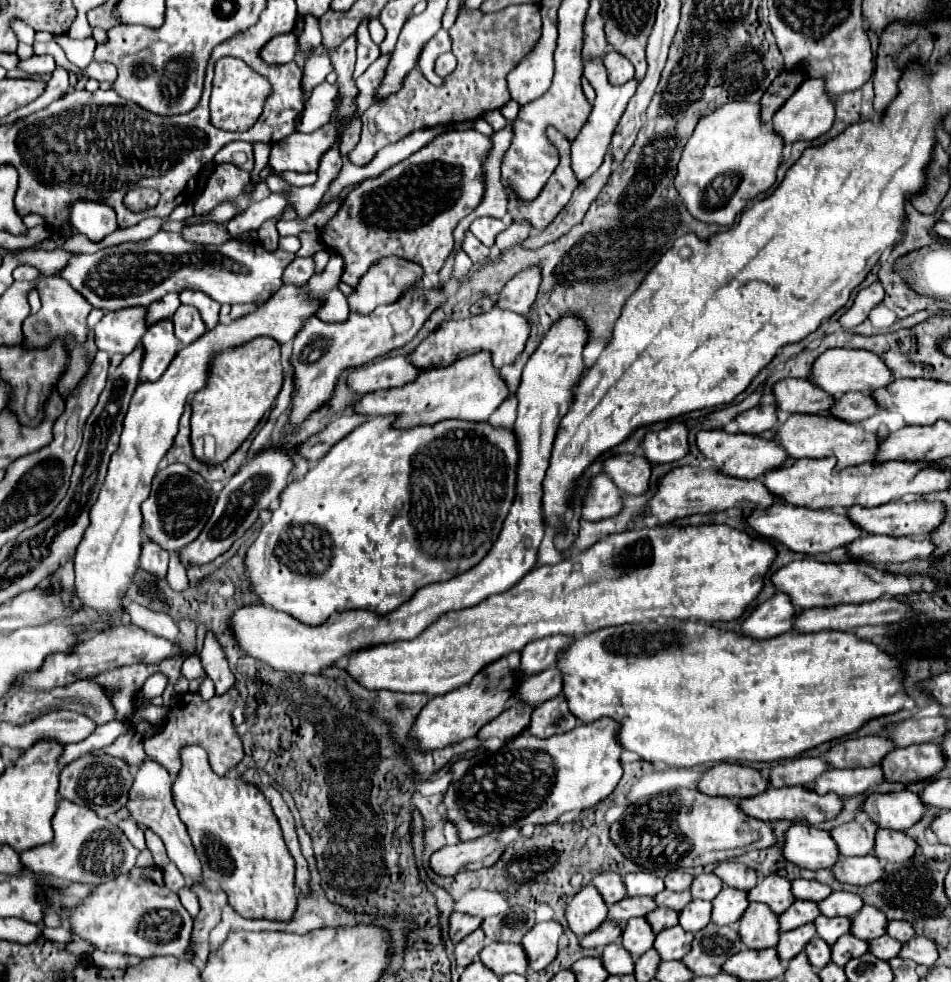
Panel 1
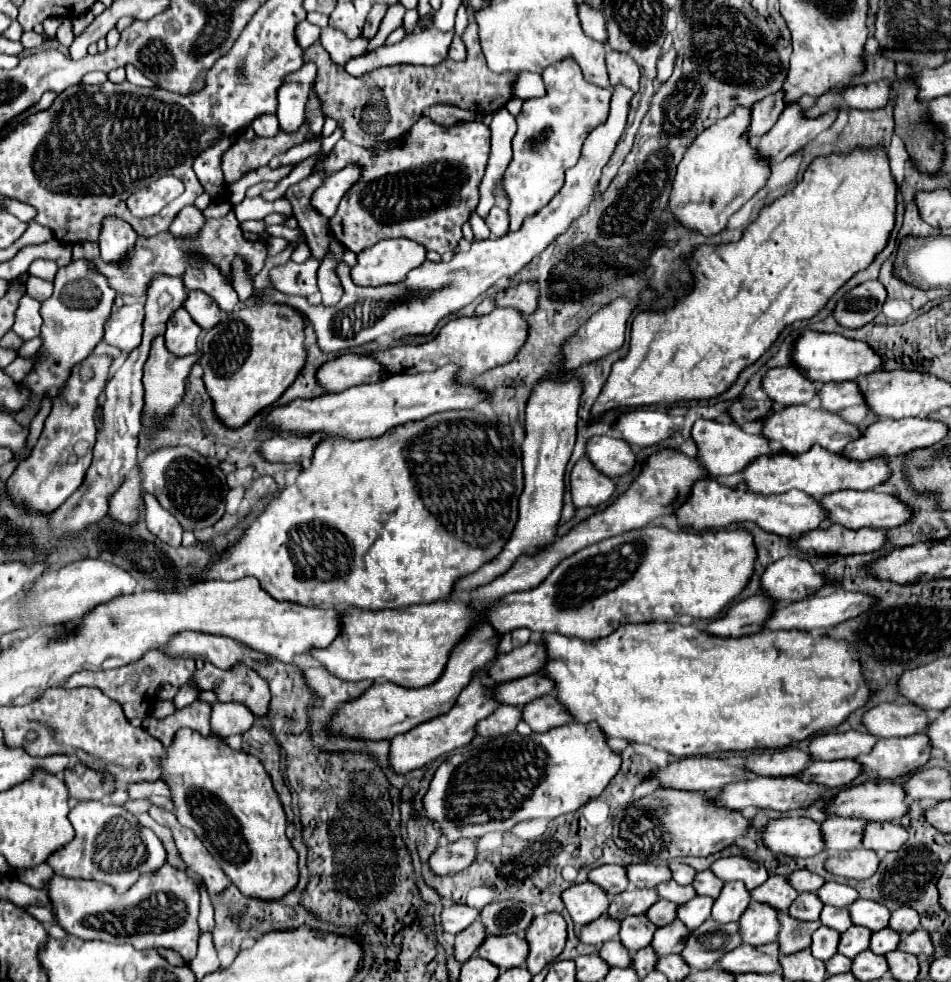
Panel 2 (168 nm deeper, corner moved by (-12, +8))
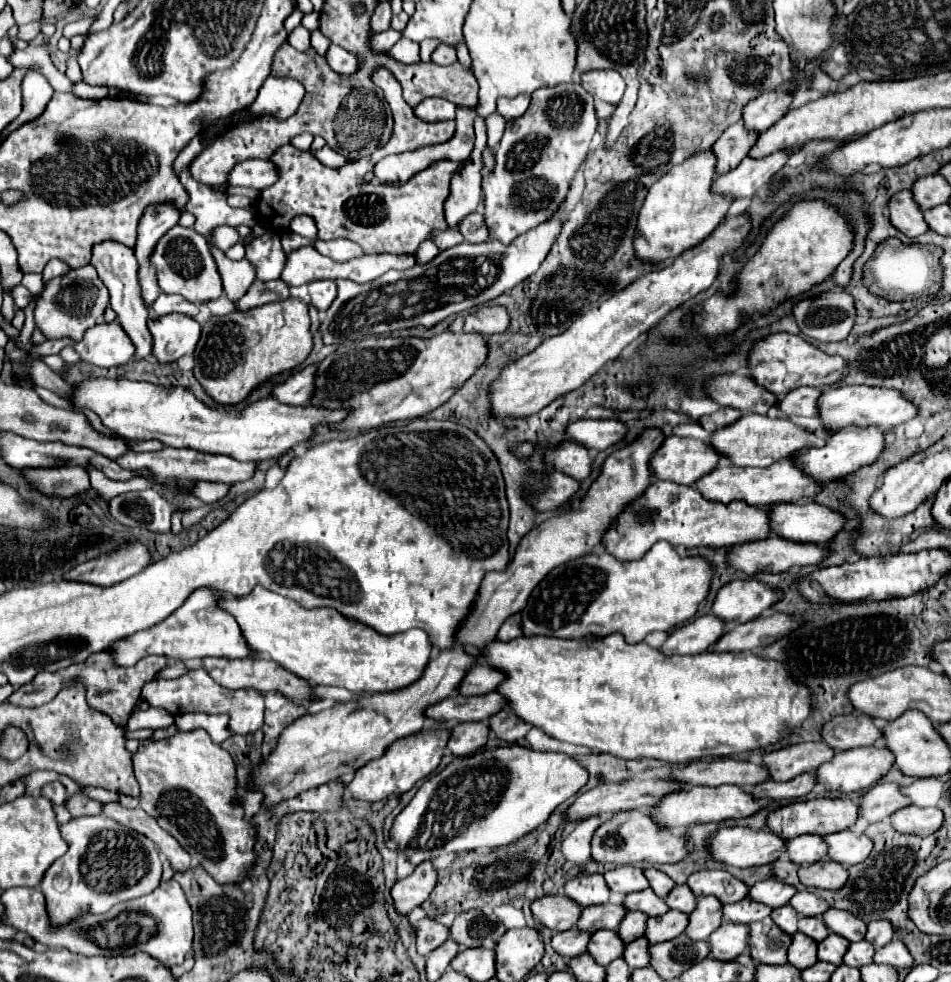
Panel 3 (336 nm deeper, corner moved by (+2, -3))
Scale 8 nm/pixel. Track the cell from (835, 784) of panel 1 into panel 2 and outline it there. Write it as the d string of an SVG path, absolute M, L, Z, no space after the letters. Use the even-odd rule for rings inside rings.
M838 759L838 761L812 761L808 769L802 773L804 781L820 783L826 787L846 787L862 773L862 765L854 759Z

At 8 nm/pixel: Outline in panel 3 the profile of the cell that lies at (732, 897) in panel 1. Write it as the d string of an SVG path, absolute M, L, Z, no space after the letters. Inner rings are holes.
M702 896L694 912L688 916L686 936L692 940L708 940L708 936L722 924L722 904L714 896Z

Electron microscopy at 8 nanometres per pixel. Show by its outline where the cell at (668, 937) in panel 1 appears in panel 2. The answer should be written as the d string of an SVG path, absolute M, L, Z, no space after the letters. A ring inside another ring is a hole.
M672 921L666 927L660 927L654 933L652 947L656 949L656 955L670 955L670 953L680 953L686 945L688 939L688 927L682 921Z

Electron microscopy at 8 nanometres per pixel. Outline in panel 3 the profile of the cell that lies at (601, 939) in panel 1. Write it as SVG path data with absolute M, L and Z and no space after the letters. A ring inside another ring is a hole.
M570 928L566 932L556 932L552 936L552 948L562 958L574 958L586 952L588 940L590 940L588 932L578 932L578 928Z

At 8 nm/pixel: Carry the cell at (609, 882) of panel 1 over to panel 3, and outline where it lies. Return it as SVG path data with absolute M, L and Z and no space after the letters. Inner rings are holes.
M602 874L572 878L564 884L562 890L568 898L572 898L582 908L590 904L604 904L610 898L610 888L606 886Z

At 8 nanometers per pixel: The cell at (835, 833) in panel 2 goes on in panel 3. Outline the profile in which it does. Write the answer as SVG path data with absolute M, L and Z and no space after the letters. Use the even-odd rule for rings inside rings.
M798 836L786 840L786 852L794 864L810 864L826 858L826 844L822 844L820 836Z

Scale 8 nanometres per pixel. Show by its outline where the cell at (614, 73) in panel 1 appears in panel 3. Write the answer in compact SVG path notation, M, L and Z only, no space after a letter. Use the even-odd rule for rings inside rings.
M590 70L582 74L582 86L610 104L618 104L624 94L624 80L616 70Z

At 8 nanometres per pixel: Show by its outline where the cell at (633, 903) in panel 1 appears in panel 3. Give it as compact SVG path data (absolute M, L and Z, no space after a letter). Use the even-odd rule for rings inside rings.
M598 904L598 906L586 906L582 908L582 914L576 922L578 930L582 932L596 932L600 928L608 928L608 930L616 930L622 916L626 914L626 908L622 908L620 904Z

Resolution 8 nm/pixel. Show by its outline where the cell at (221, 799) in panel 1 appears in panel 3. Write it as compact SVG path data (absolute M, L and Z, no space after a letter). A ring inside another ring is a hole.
M196 728L190 732L176 732L162 740L142 740L138 750L132 754L132 762L142 790L140 806L146 814L156 818L156 822L186 848L196 864L206 868L206 872L212 872L214 880L220 884L238 884L246 870L254 866L254 828L244 820L242 804L236 804L236 776L230 754L222 746L214 744L206 730Z

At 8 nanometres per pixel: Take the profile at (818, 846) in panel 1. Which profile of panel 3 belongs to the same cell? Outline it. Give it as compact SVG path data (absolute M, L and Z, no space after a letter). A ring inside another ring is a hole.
M718 828L708 842L710 858L736 868L768 864L784 854L784 840L772 832L754 832L750 828Z

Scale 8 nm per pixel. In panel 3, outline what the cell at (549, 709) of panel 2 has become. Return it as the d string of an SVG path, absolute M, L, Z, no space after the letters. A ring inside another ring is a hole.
M502 708L500 712L492 714L490 720L488 720L488 726L490 730L500 738L500 740L506 740L506 742L518 742L526 736L526 732L532 728L528 726L526 722L518 720L510 710Z

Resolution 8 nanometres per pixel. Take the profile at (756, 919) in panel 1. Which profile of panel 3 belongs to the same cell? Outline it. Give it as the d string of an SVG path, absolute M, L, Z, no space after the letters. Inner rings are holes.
M724 922L708 938L710 952L716 960L734 960L734 956L746 950L746 924Z

